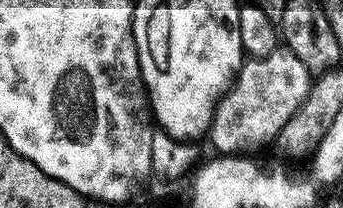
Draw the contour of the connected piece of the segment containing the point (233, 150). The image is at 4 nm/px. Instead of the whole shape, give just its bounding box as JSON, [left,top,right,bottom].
[208,47,312,155]

